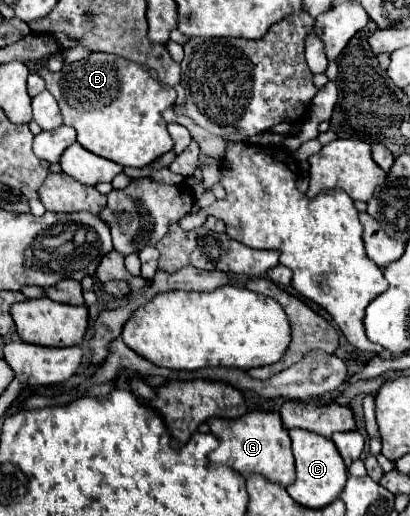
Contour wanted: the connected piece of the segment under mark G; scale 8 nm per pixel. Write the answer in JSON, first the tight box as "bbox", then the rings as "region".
{"bbox":[208,411,296,487],"region":[[[250,411],[240,419],[218,419],[212,417],[208,421],[210,431],[220,439],[220,445],[208,455],[212,463],[228,465],[236,473],[248,477],[252,473],[264,475],[272,483],[280,483],[282,487],[294,483],[296,479],[295,461],[292,453],[288,431],[284,429],[280,415],[264,413],[264,411]]]}

